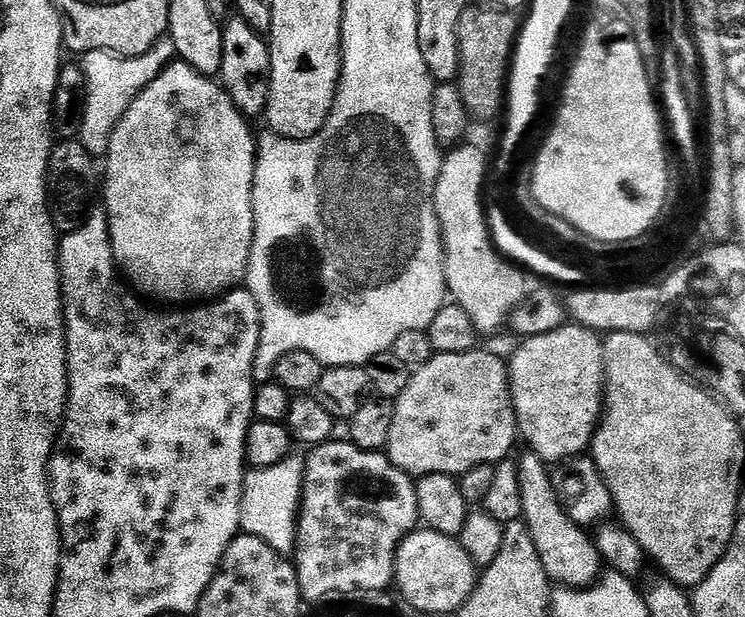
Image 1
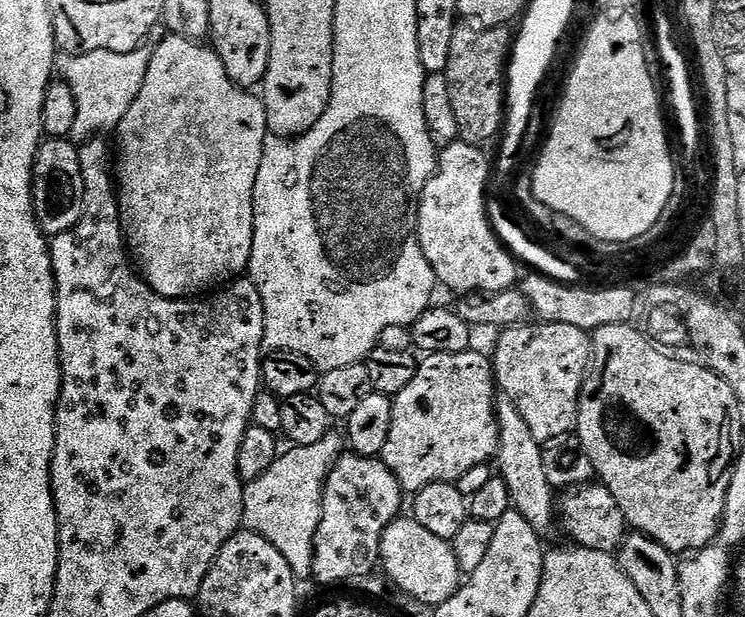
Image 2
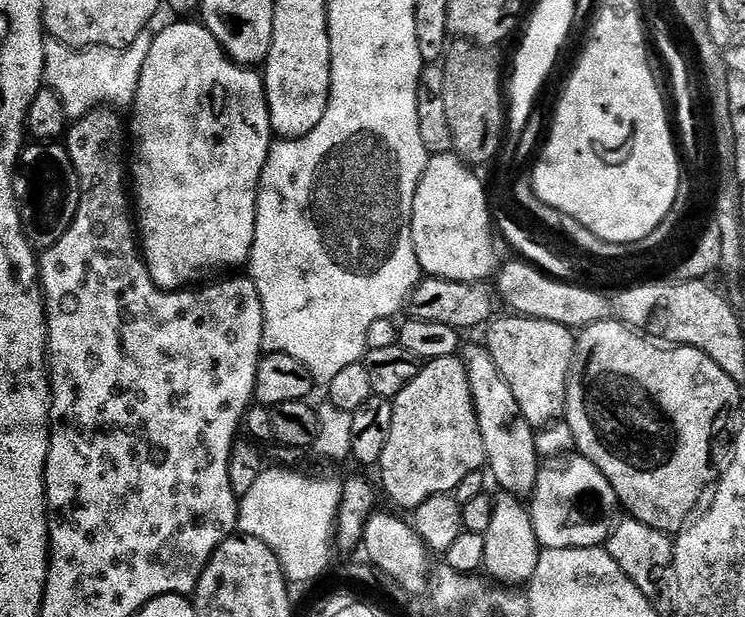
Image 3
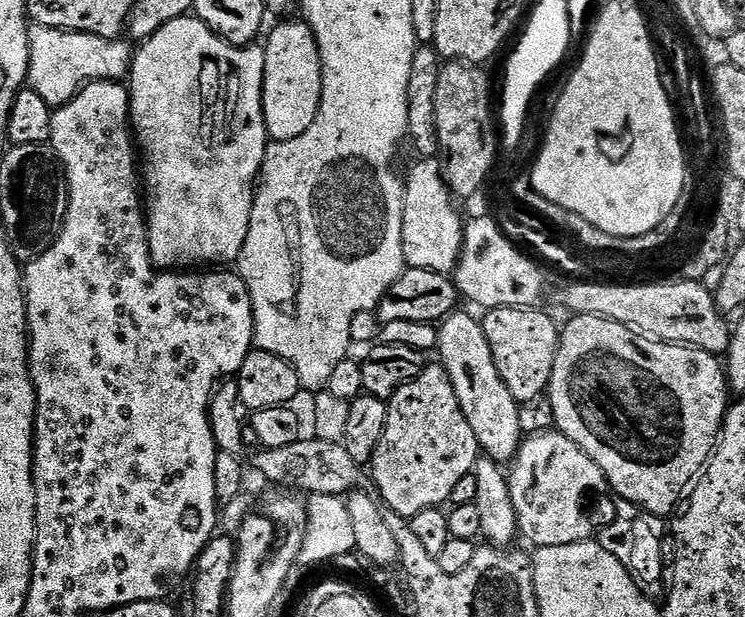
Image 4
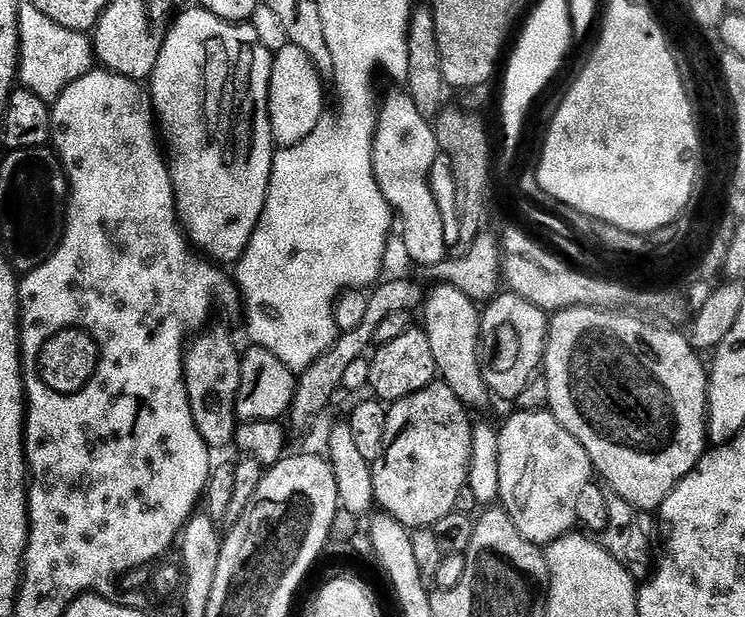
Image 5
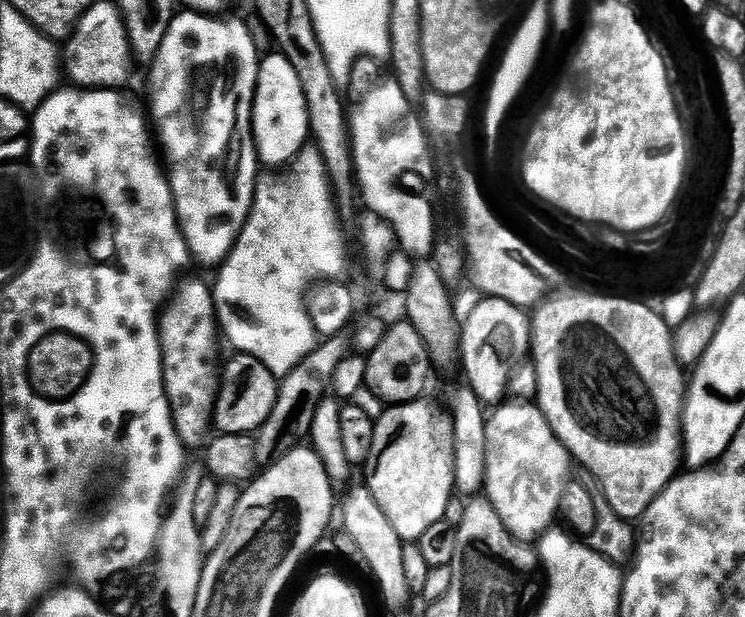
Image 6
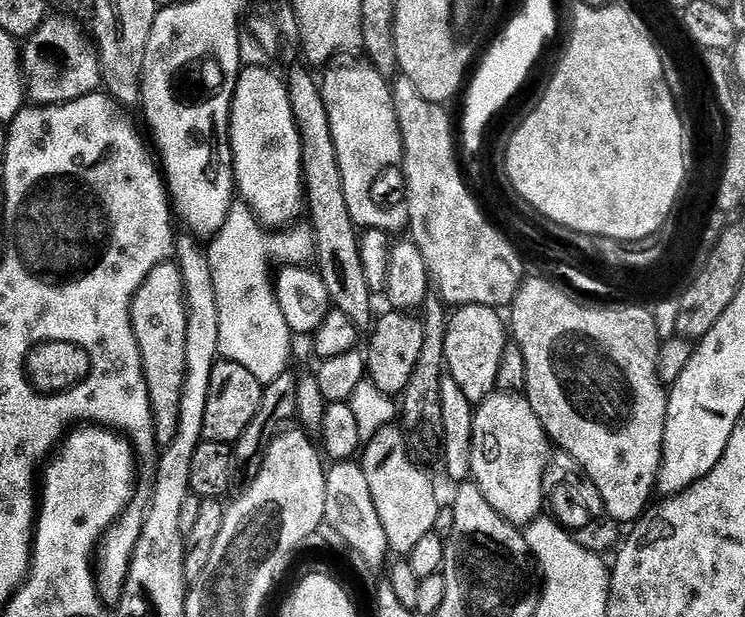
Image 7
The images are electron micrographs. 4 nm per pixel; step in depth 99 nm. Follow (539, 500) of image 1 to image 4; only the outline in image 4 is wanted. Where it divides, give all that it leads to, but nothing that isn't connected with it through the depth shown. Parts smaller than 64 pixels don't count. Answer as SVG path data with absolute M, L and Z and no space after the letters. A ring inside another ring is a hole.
M456 310L439 325L440 337L436 343L440 352L439 363L454 386L454 394L458 394L462 414L466 414L466 422L470 422L470 430L474 430L474 438L480 444L481 453L494 463L504 466L515 461L516 453L520 451L522 433L519 414L522 408L510 390L506 390L506 382L502 382L498 368L494 366L483 323L462 311Z

